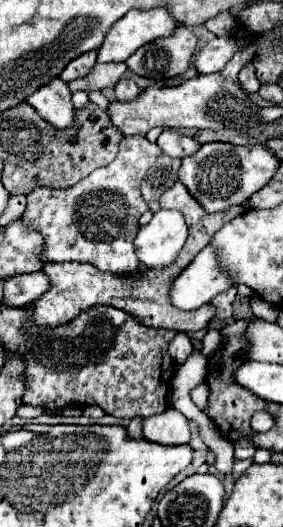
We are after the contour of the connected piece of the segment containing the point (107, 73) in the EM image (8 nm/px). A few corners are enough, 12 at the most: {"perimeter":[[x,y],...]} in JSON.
{"perimeter":[[101,63],[83,79],[71,91],[113,87],[127,71],[125,63]]}

